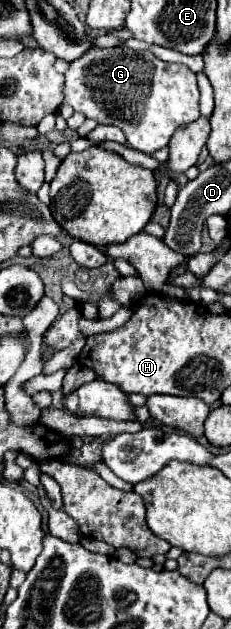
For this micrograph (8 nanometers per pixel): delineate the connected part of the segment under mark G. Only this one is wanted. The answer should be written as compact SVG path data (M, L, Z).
M125 46L87 50L81 58L69 62L63 94L63 102L75 112L83 112L99 124L119 126L127 136L127 144L145 154L167 146L179 126L199 118L195 74L183 64L159 60L149 50L137 52Z

